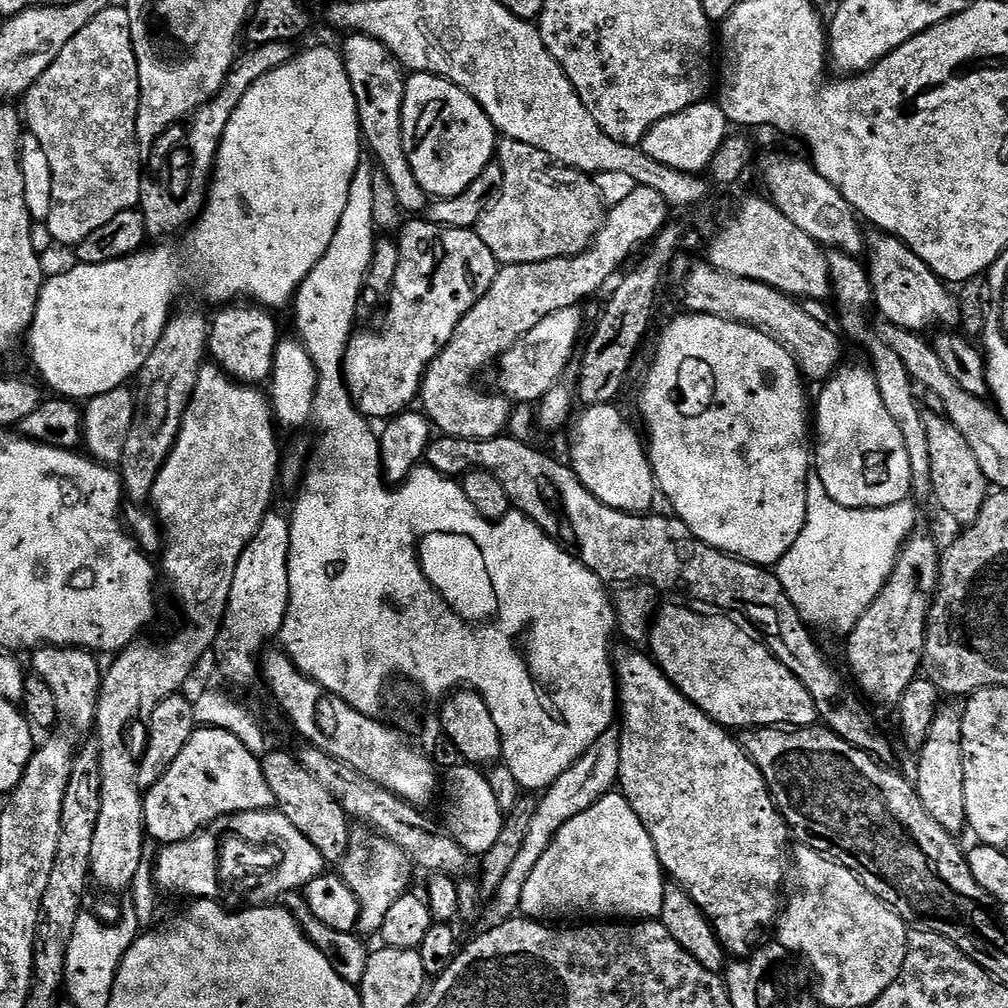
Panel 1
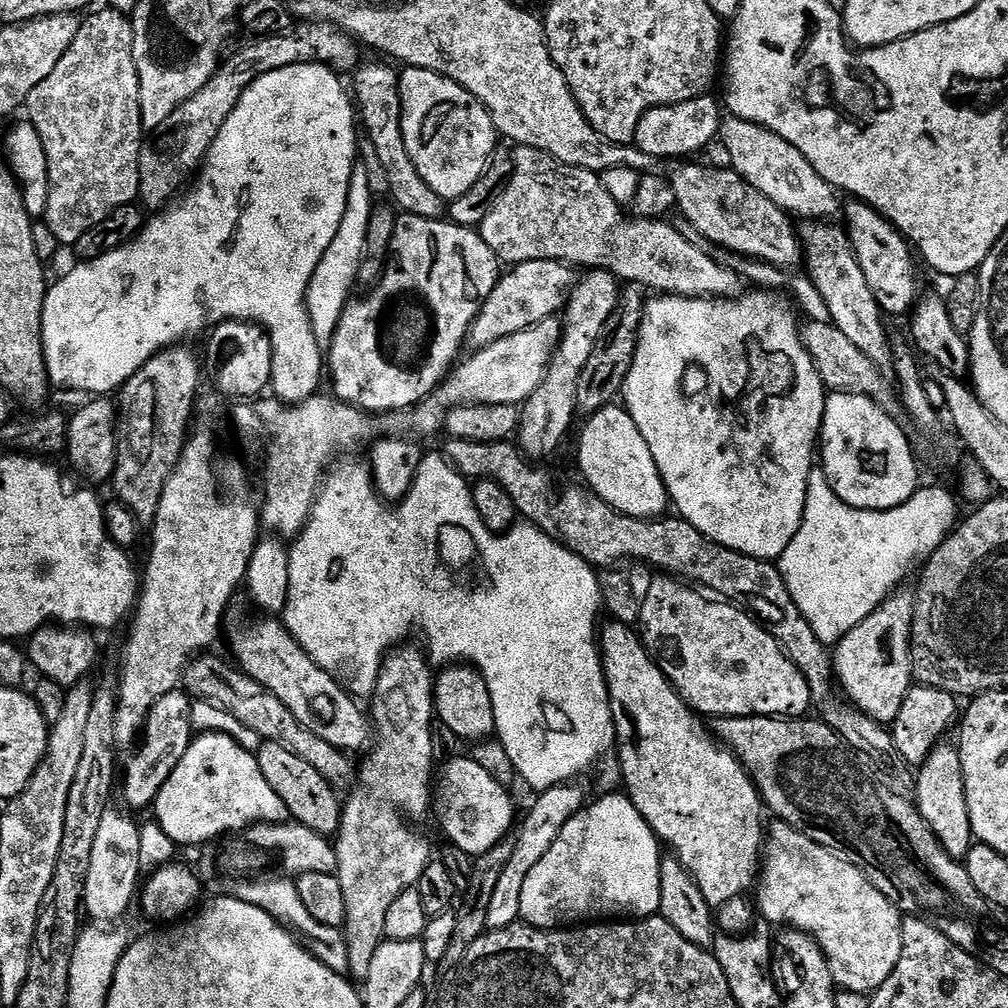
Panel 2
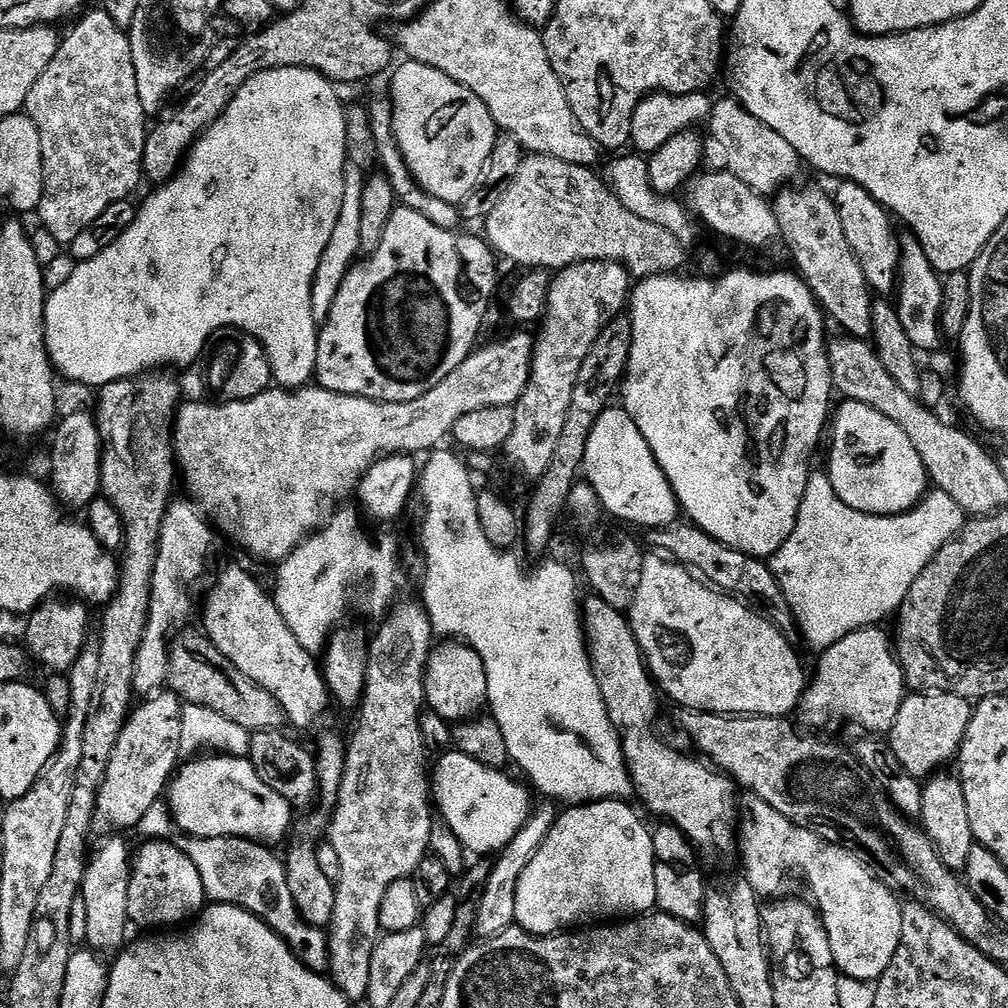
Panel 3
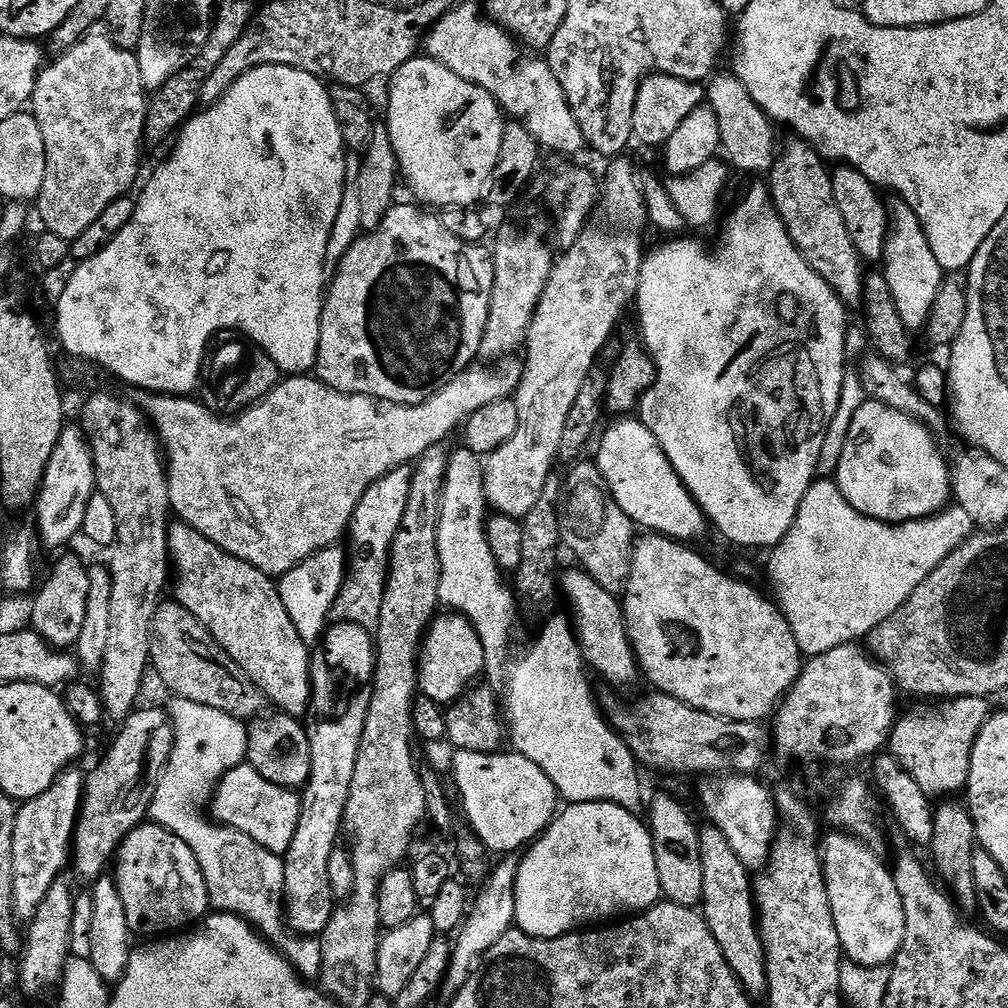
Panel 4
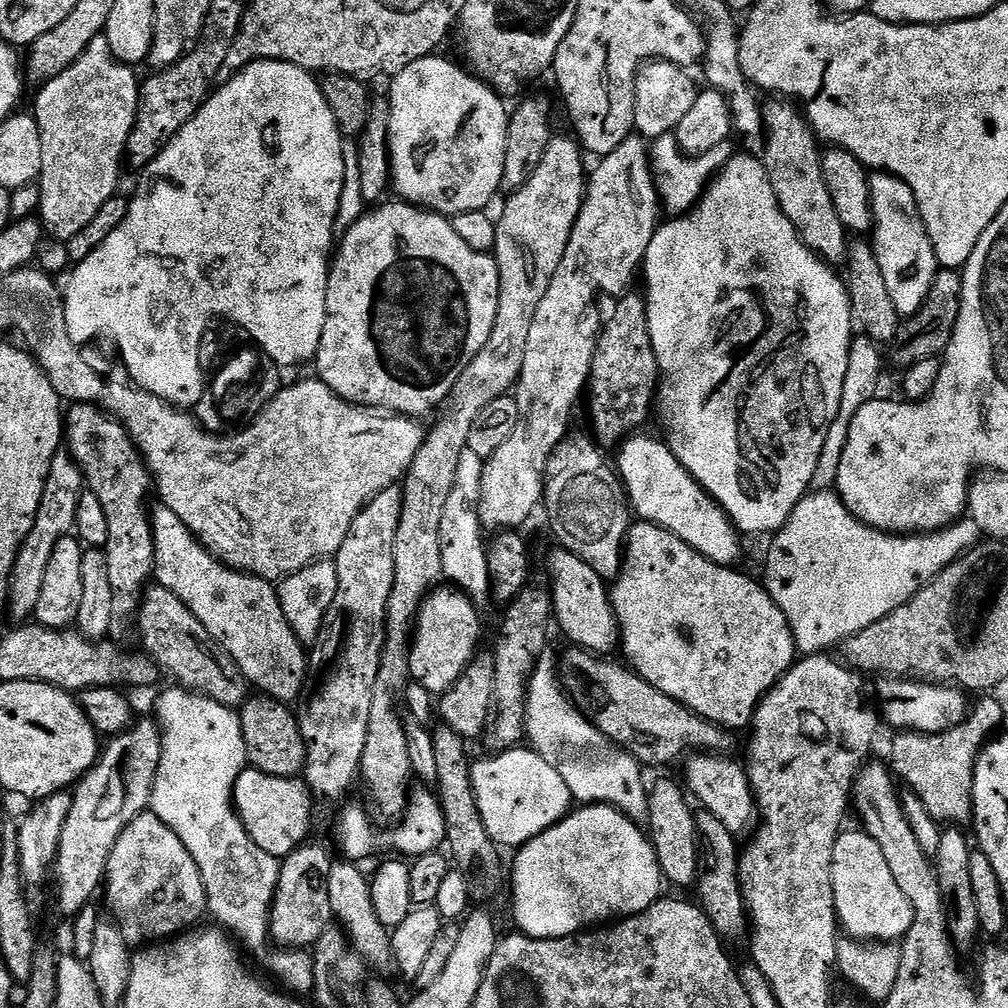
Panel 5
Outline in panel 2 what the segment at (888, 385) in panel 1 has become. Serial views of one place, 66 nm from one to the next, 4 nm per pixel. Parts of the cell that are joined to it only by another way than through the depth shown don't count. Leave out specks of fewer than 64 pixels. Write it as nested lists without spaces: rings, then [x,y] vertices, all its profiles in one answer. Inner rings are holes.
[[[810,220],[801,225],[798,235],[802,245],[802,260],[805,265],[808,263],[808,276],[828,311],[827,319],[838,326],[838,330],[842,330],[849,342],[854,342],[854,346],[858,346],[858,350],[862,350],[862,354],[866,354],[866,358],[870,358],[880,372],[891,373],[892,340],[884,325],[886,316],[881,312],[878,302],[874,302],[874,294],[862,275],[862,266],[858,266],[848,233],[843,227],[836,225],[835,228],[832,222]]]

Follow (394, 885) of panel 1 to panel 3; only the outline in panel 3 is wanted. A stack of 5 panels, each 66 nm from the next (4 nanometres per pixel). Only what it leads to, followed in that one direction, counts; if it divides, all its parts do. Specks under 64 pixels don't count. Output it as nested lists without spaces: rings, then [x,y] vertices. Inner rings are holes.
[[[419,599],[404,600],[393,603],[390,611],[379,621],[380,629],[377,630],[376,636],[371,637],[368,646],[368,669],[366,670],[366,682],[364,683],[364,699],[361,700],[358,709],[360,715],[360,725],[356,728],[356,733],[353,734],[352,740],[347,741],[348,761],[346,762],[346,770],[342,778],[342,790],[340,797],[336,803],[336,807],[331,811],[330,823],[326,829],[326,837],[332,843],[332,852],[340,859],[340,880],[335,881],[336,886],[336,902],[334,904],[334,914],[332,915],[332,923],[327,929],[328,945],[330,946],[330,979],[340,993],[347,1000],[353,1002],[367,1001],[368,991],[370,990],[370,961],[374,959],[374,950],[378,946],[382,929],[380,927],[380,915],[382,914],[382,900],[386,898],[386,890],[390,890],[390,886],[394,886],[394,882],[406,880],[415,877],[416,871],[420,863],[424,861],[424,857],[430,852],[430,830],[432,829],[432,821],[434,819],[434,804],[430,799],[430,760],[428,764],[428,744],[424,741],[424,728],[420,725],[420,715],[426,712],[426,701],[424,699],[424,679],[426,678],[426,670],[428,669],[428,659],[434,647],[434,633],[432,623],[428,617],[428,611],[423,606]]]

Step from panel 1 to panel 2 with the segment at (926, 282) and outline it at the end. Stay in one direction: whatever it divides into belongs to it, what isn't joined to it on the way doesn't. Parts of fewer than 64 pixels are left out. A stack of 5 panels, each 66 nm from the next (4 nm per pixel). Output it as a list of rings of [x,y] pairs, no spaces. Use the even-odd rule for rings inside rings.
[[[855,198],[843,205],[842,227],[854,246],[858,266],[862,266],[862,275],[865,276],[866,283],[874,294],[874,302],[878,302],[881,312],[889,317],[907,317],[920,299],[922,289],[920,280],[916,277],[917,261],[914,259],[913,249],[903,234],[881,212]]]

